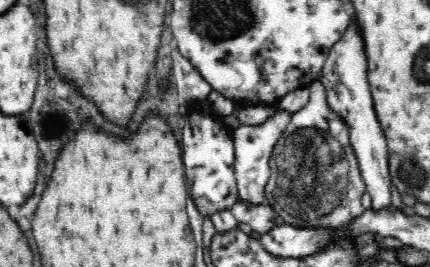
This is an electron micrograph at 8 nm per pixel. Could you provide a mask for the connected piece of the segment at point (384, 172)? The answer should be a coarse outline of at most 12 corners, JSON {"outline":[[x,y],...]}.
{"outline":[[356,20],[317,79],[348,124],[370,208],[392,205],[388,144]]}

